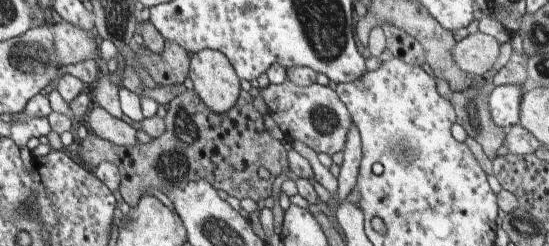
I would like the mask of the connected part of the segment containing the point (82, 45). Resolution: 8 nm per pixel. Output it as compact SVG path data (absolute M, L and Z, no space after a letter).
M66 21L52 24L57 60L61 66L84 62L98 56L99 36L95 28L86 30Z

